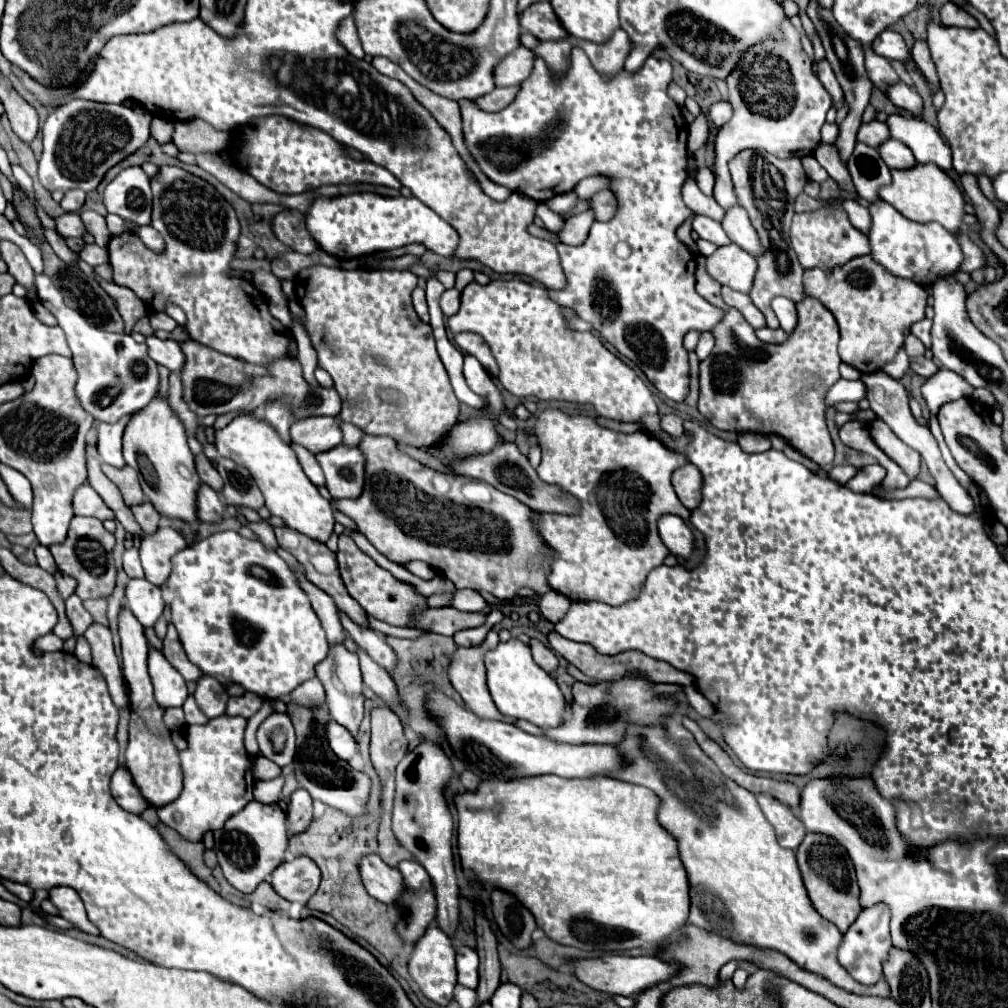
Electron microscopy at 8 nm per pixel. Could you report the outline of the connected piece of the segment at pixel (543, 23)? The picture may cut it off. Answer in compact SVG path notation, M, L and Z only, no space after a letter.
M536 2L520 14L520 24L524 30L534 34L538 40L566 40L570 34L560 24L550 2Z

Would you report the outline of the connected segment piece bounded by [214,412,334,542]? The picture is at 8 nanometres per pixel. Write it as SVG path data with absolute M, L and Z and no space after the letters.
M240 412L224 428L214 430L214 446L220 456L242 464L256 480L266 498L266 508L282 518L288 528L312 536L318 542L326 542L334 528L332 506L320 496L318 488L304 474L294 450L280 440L276 430L260 420L254 412Z

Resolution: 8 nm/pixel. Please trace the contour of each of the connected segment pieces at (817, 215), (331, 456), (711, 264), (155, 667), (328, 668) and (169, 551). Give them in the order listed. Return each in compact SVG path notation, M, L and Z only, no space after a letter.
M830 204L816 212L796 214L794 222L792 222L790 238L792 238L792 248L796 250L798 260L804 268L818 266L822 270L830 270L856 256L870 254L870 250L872 250L872 248L868 248L868 236L850 224L848 216L844 214L844 210L838 204Z
M338 444L332 450L316 454L318 464L324 470L326 476L326 488L330 490L332 498L358 498L364 486L364 456L356 446L346 446Z
M728 244L728 246L718 247L717 250L706 258L706 268L710 272L710 276L716 276L716 280L722 285L727 285L738 292L748 294L748 274L756 276L756 260L748 254L744 254L744 250L736 244Z
M150 648L148 652L148 674L154 686L154 698L162 708L184 704L188 696L186 680L164 660L164 654L156 648Z
M334 646L326 660L316 666L316 676L324 684L326 690L326 704L330 708L332 718L346 726L354 736L358 732L362 714L364 714L364 696L362 696L362 676L360 676L360 664L358 656L354 652L348 652L344 646Z
M160 526L154 534L144 534L140 542L140 560L146 572L146 578L160 586L168 580L172 570L172 556L186 548L188 542L172 526Z

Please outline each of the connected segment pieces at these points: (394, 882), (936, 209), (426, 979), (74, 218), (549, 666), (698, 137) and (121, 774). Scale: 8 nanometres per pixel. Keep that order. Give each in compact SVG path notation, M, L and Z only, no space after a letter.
M370 854L360 860L362 882L370 896L384 902L386 906L394 906L404 892L404 878L398 868L388 866L380 856Z
M916 164L912 170L892 170L892 184L880 190L880 198L906 218L916 222L938 222L952 234L960 232L966 214L962 188L936 164Z
M430 924L424 936L414 944L408 970L410 970L410 976L416 980L416 984L420 986L420 990L424 992L424 996L430 998L432 1002L446 1006L454 998L454 986L456 986L454 946L452 946L452 940L436 924Z
M65 213L54 218L57 232L65 238L82 237L85 226L77 213Z
M532 640L532 642L530 642L530 648L532 648L532 654L534 654L534 662L536 662L544 672L552 674L552 672L556 672L556 670L560 668L560 660L558 660L558 656L554 654L554 650L546 648L546 646L544 646L542 642L538 642L538 640Z
M700 112L696 116L696 120L690 124L690 132L688 132L688 150L690 150L690 154L696 154L708 142L708 134L710 134L708 116L704 112Z
M118 766L118 770L112 774L110 788L112 788L112 796L126 812L140 816L150 806L144 800L144 796L140 796L140 788L136 788L132 774L124 766Z

